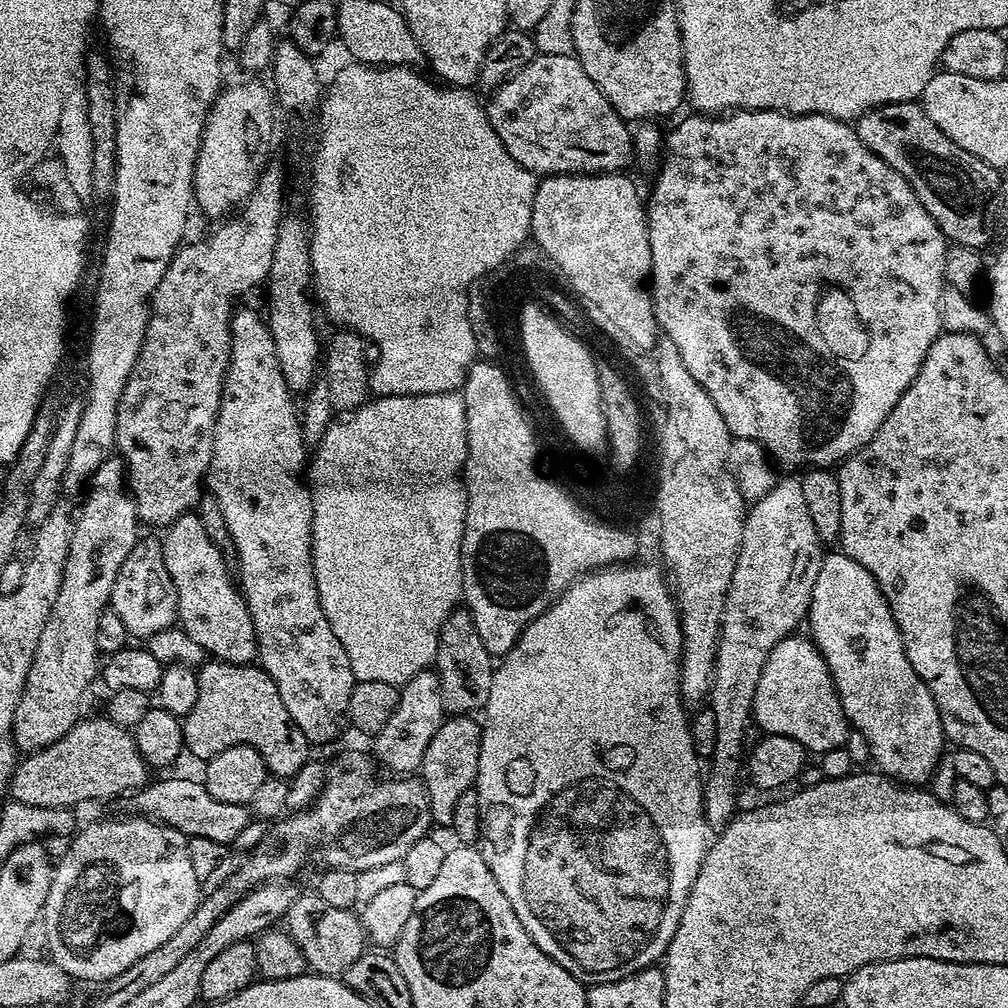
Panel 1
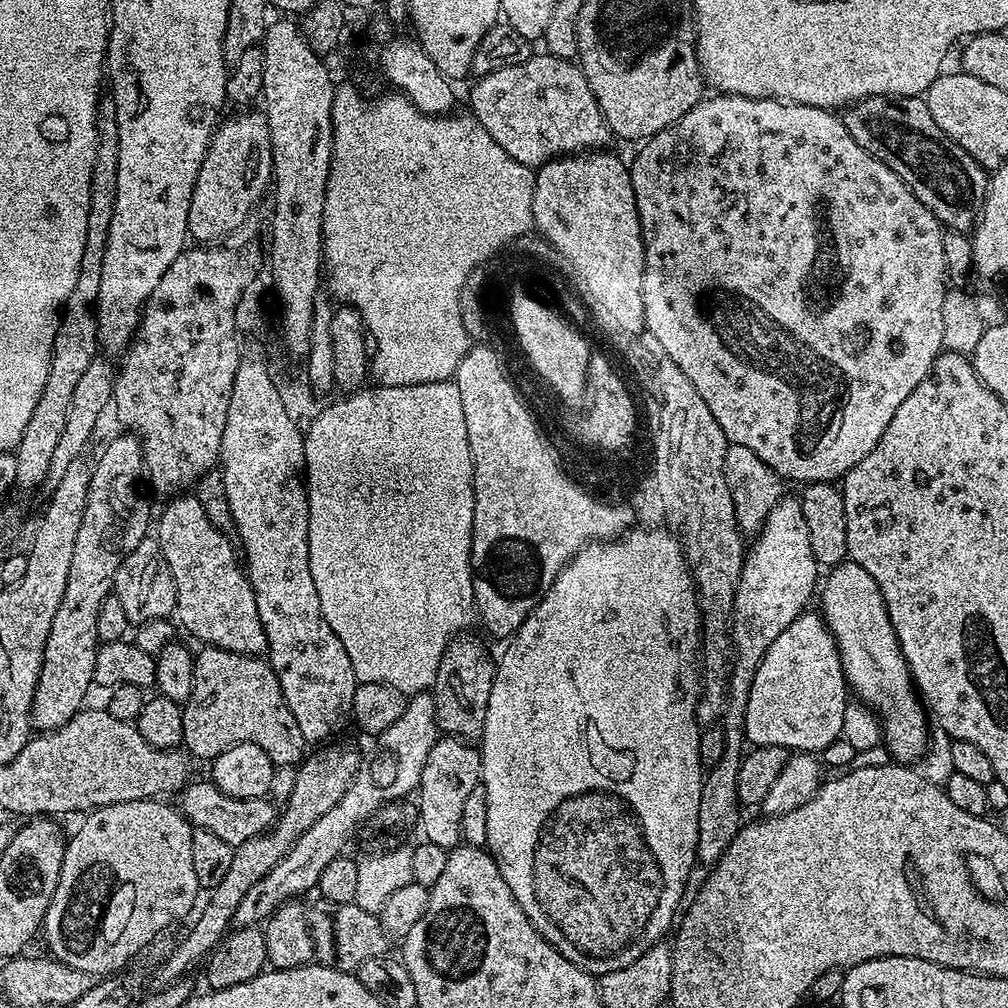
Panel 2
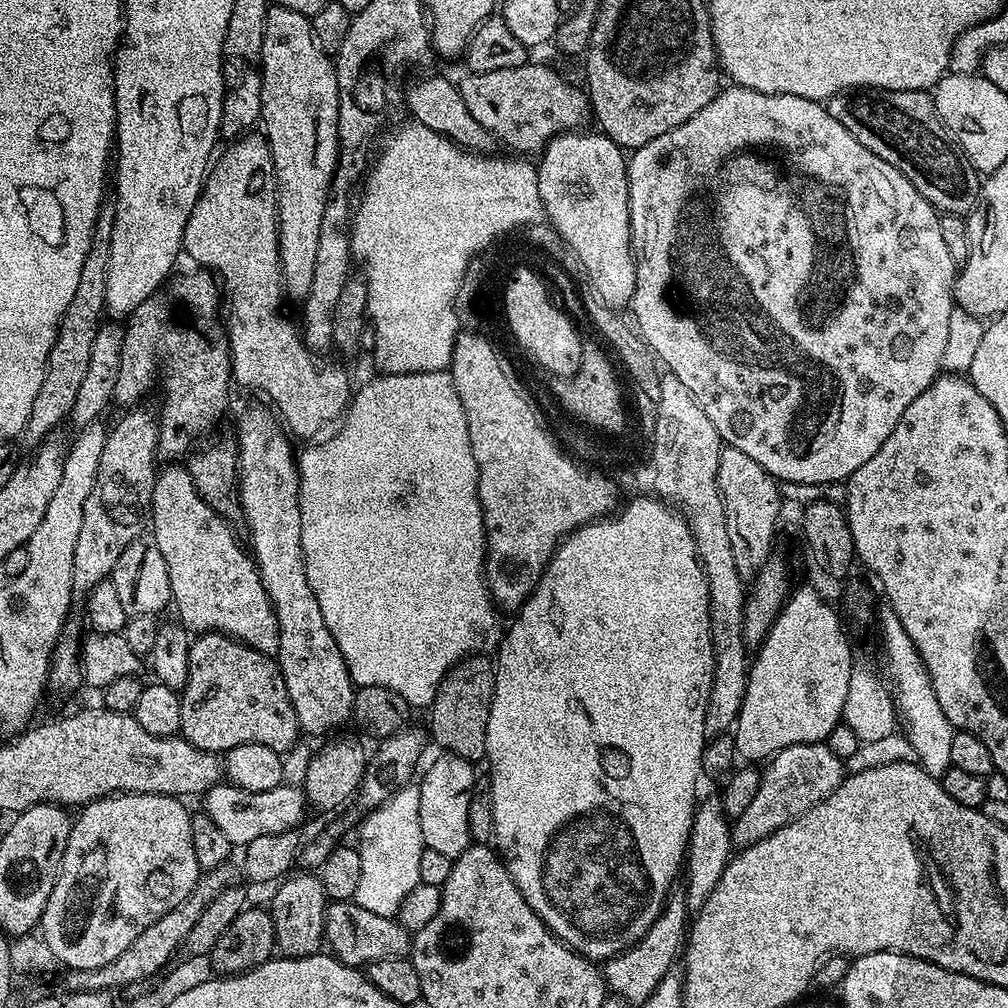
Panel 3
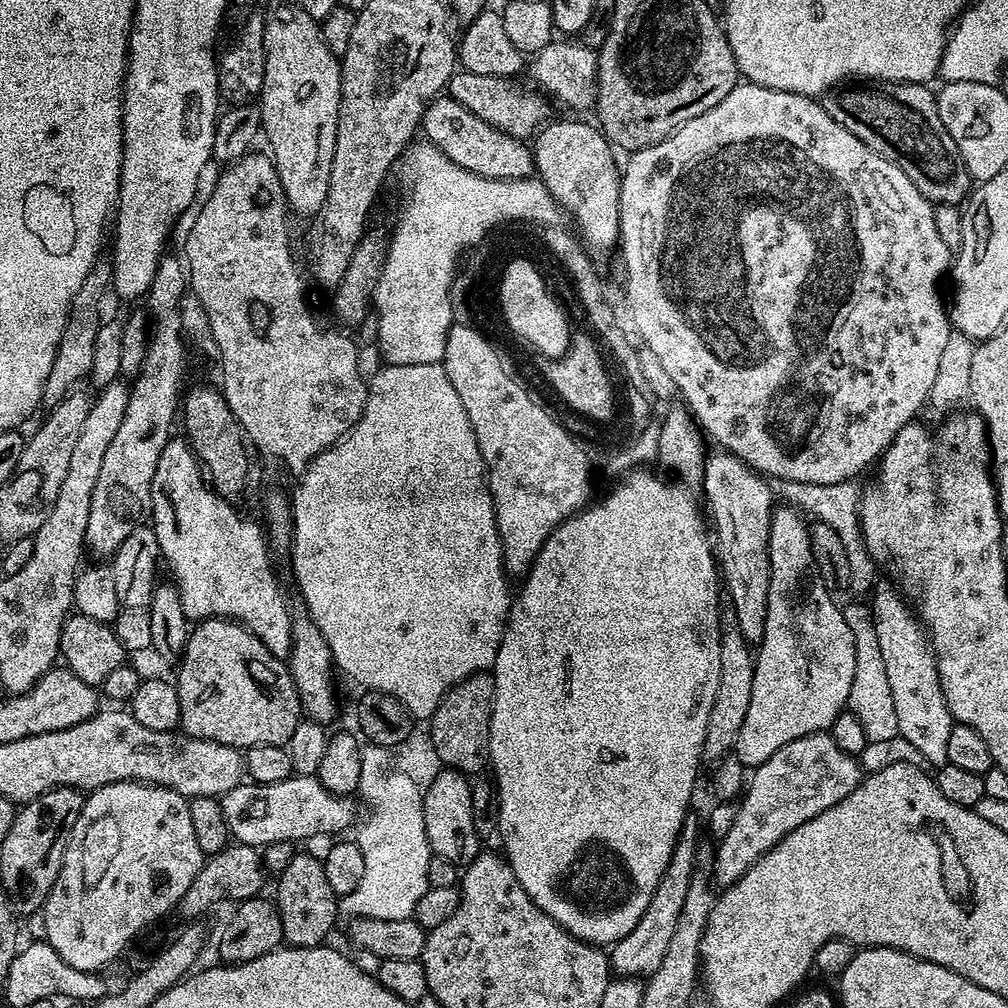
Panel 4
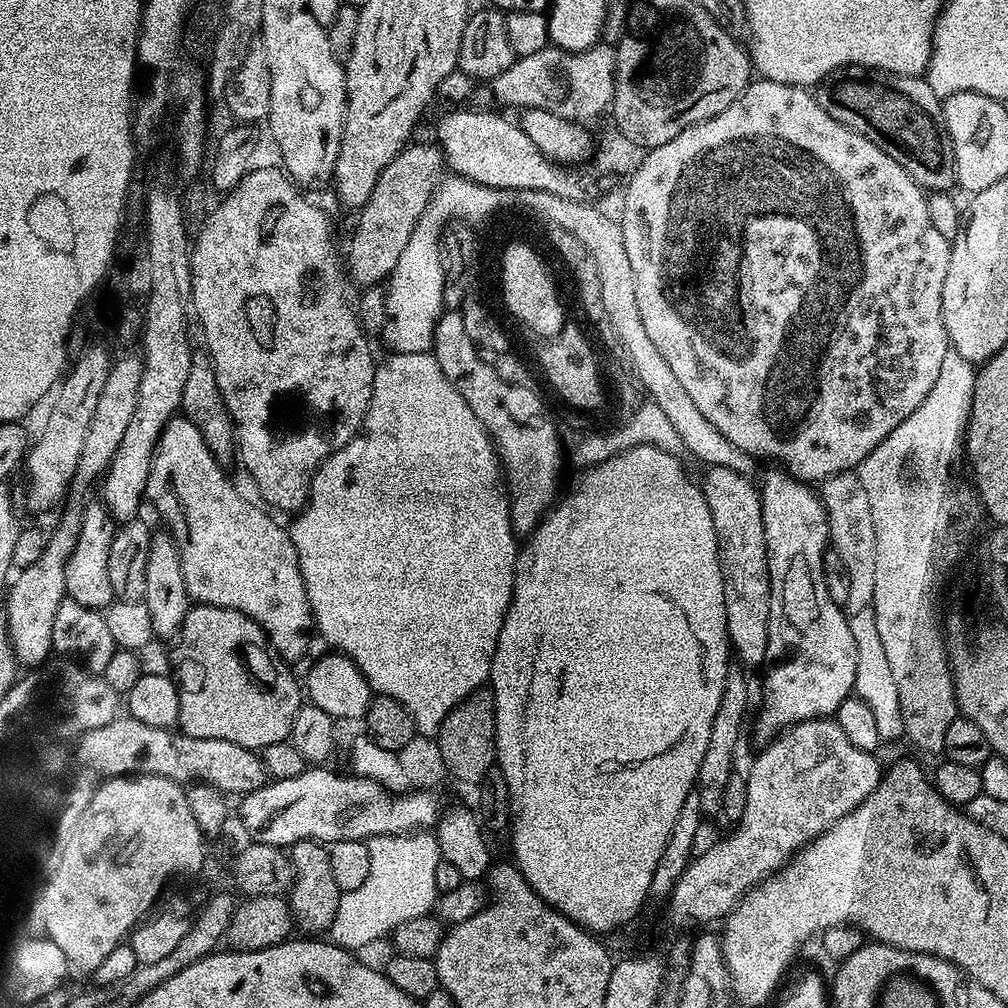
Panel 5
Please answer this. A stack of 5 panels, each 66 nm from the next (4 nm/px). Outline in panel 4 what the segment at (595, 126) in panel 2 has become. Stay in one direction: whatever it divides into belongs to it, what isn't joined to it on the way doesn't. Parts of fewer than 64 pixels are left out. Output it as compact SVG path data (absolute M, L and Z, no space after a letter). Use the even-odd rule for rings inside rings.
M457 70L449 78L446 92L459 104L466 106L466 110L478 114L482 122L490 122L490 126L510 134L516 140L527 141L549 123L553 105L549 97L539 91L523 92L516 83L512 78L490 78L490 74L470 74Z

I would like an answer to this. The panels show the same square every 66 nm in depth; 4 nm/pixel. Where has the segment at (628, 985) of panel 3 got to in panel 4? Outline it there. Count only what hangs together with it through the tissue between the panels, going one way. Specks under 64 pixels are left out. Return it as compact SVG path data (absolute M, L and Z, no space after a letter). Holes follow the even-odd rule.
M695 819L684 821L682 830L674 846L674 854L670 854L670 862L658 878L658 890L650 898L650 906L646 906L646 914L622 938L610 948L610 968L617 977L649 978L662 966L662 958L669 949L670 938L674 935L674 926L678 923L678 916L682 912L683 899L686 890L691 886L691 880L698 872L696 867L696 824Z

